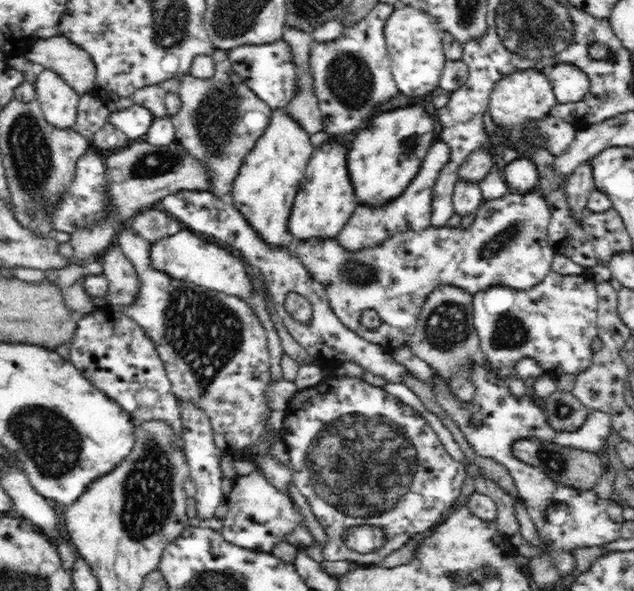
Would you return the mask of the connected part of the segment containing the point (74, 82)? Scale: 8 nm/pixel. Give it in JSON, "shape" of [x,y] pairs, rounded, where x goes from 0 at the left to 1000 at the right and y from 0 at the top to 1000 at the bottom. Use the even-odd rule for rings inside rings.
{"shape":[[[99,59],[58,66],[38,95],[58,115],[82,115],[125,161],[147,156],[151,130],[147,102]]]}

